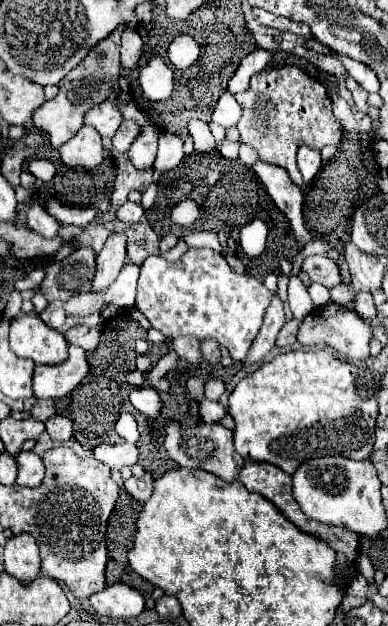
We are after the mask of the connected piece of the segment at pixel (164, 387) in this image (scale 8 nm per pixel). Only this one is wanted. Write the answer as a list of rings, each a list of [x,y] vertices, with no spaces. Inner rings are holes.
[[[167,339],[166,344],[168,347],[168,354],[163,356],[157,364],[153,366],[147,376],[152,384],[151,387],[161,392],[169,391],[171,382],[167,380],[168,377],[166,376],[172,373],[171,371],[177,369],[178,356],[173,350],[172,342]]]

